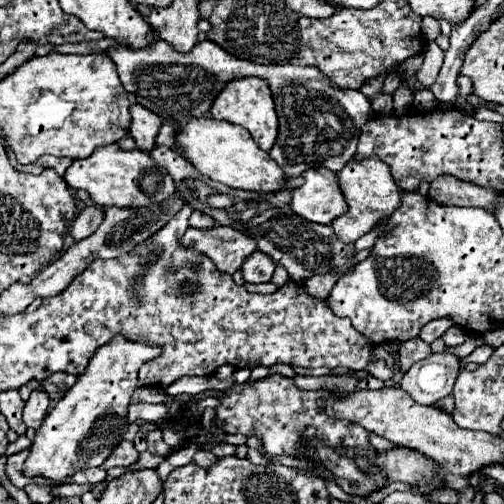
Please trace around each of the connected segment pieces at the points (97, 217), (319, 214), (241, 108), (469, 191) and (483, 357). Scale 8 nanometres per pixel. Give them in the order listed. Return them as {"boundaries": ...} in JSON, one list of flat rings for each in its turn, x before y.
{"boundaries":[[[92,205,92,207,82,209,80,215,74,219,74,225,72,225,74,241,80,241,80,239,92,235,100,227,102,219,104,219,104,209,102,207]],[[312,169,304,171,304,185,292,191,290,209,306,221,330,225,340,217,348,205,336,183,336,173]],[[260,77,230,79,226,83,226,87,214,99,210,113,212,113,214,119,224,119,224,121,242,125,244,129,250,131,252,139,258,143,260,149,270,151,270,147,276,139,276,131,278,131,278,117,276,117,276,111,274,111,274,101,272,101,272,93,270,93,266,79,260,79]],[[440,175,430,183,428,195,440,205,466,205,466,207,484,207,494,209,496,193,492,189,478,187,468,181,460,181,454,175]],[[484,344,480,347,477,347,469,356,465,357,462,361,464,364,469,364,472,362,482,364,492,356,493,352,494,349]]]}

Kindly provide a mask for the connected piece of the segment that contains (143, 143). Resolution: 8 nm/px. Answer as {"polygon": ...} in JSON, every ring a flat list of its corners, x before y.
{"polygon":[[138,103,130,107,130,115,132,115,130,135,134,137,138,149,150,151,154,147,154,139,158,135,158,129,162,125,162,119,156,113,140,107]]}

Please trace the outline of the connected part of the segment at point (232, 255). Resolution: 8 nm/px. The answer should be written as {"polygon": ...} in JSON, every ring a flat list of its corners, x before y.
{"polygon":[[214,225,210,229,188,227,188,231,180,239,180,245,186,249,192,247,194,251,208,255,214,261,216,269,228,275,238,271,240,263,252,251,256,251,254,239,224,225]]}

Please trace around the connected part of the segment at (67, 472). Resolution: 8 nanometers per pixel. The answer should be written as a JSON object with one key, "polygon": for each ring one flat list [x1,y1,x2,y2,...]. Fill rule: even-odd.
{"polygon":[[120,333,98,347,86,371,64,393,36,431,30,457,24,463,24,473,30,477,44,475,54,483,62,483,82,467,100,467,128,429,128,401,138,387,140,365,160,353,160,345,132,341]]}

